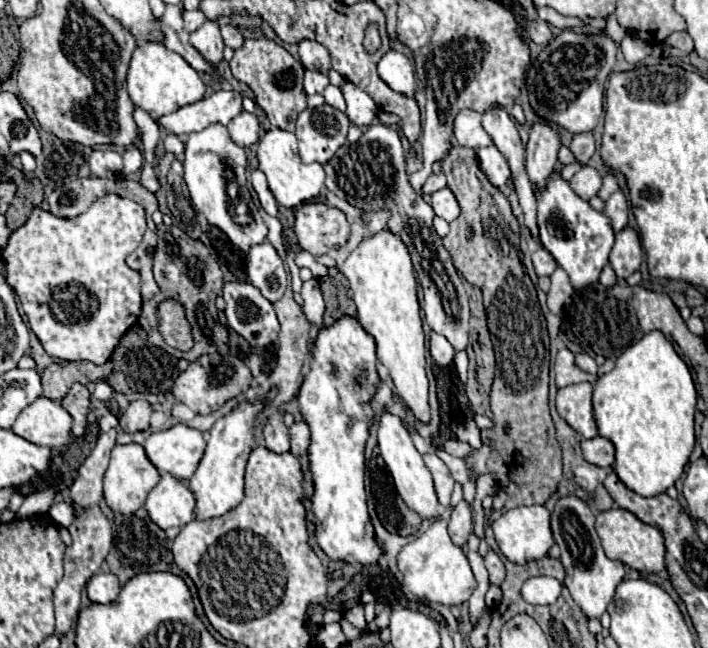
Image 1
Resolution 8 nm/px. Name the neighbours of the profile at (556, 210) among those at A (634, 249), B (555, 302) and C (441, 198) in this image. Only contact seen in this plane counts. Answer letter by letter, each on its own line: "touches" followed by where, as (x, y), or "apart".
A: touches (611, 247)
B: touches (567, 276)
C: apart

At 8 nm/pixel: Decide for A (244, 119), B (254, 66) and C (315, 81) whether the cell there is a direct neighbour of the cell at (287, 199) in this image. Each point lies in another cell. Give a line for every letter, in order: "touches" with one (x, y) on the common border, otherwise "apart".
A: touches (258, 138)
B: touches (282, 128)
C: apart

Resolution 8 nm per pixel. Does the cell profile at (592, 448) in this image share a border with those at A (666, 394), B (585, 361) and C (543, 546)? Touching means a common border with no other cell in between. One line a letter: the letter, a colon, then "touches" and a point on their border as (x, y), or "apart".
A: touches (613, 446)
B: apart
C: apart

